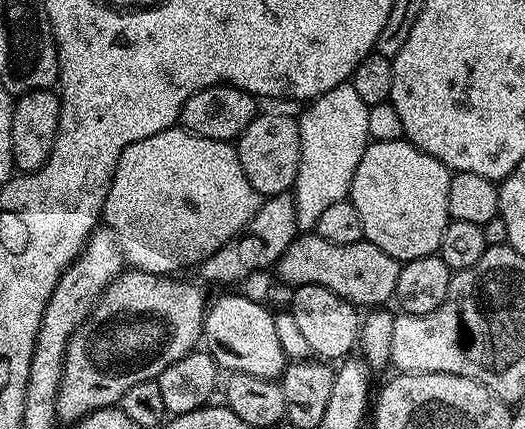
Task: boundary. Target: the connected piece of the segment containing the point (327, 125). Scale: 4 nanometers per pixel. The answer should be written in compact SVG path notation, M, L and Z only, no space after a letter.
M351 83L340 84L334 90L311 101L304 114L298 118L300 160L299 174L296 183L292 187L292 193L296 204L297 227L304 232L313 231L318 222L318 217L332 203L342 201L349 197L352 191L354 171L357 170L362 154L369 144L369 131L367 129L368 104L355 93Z

